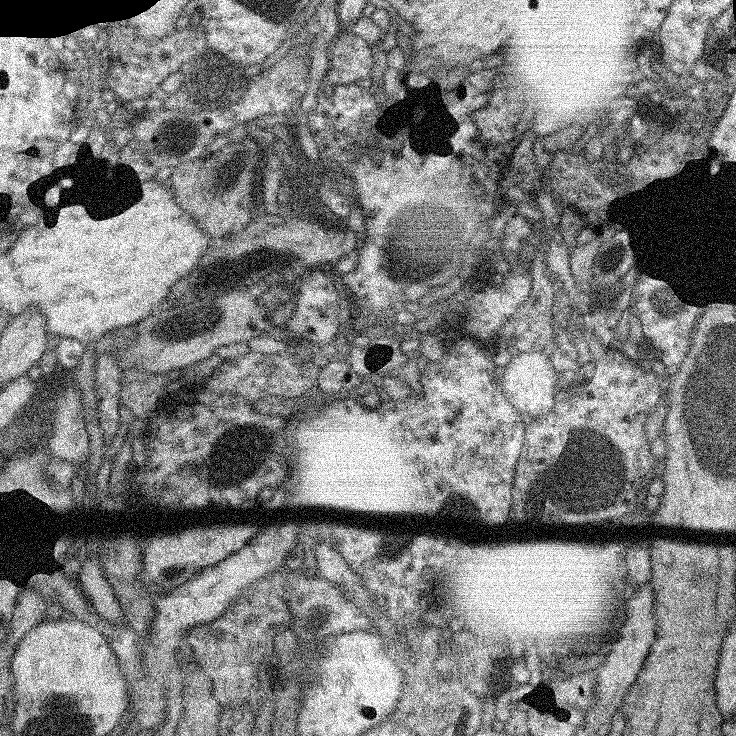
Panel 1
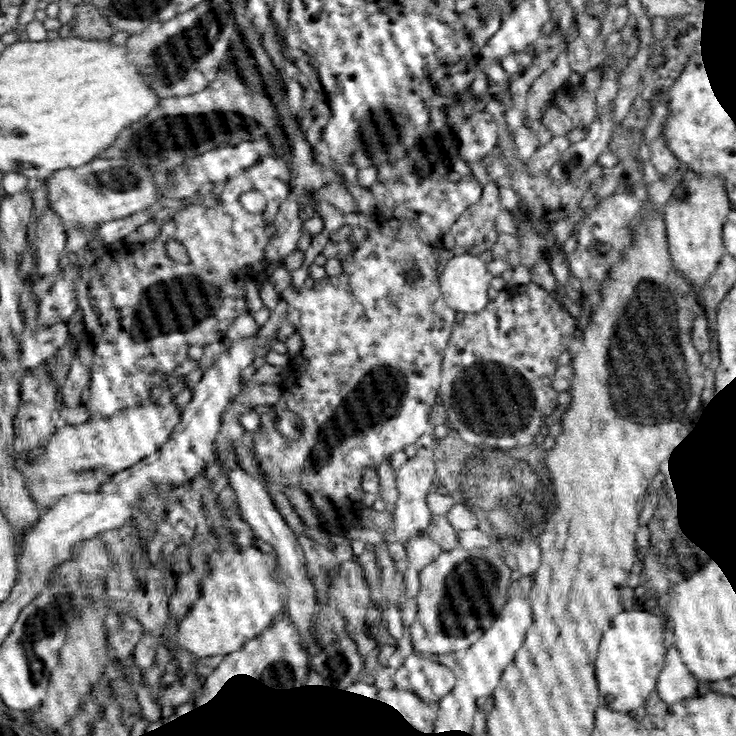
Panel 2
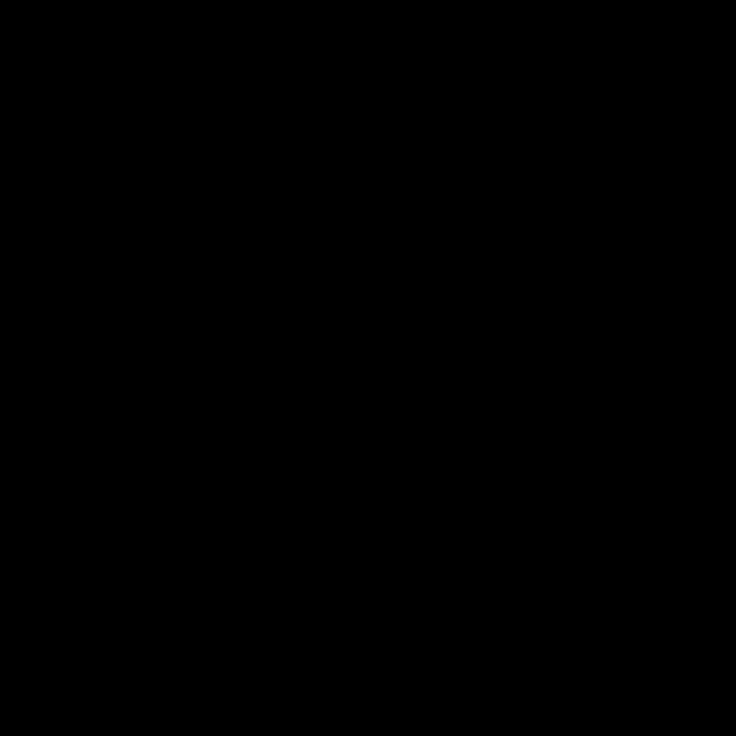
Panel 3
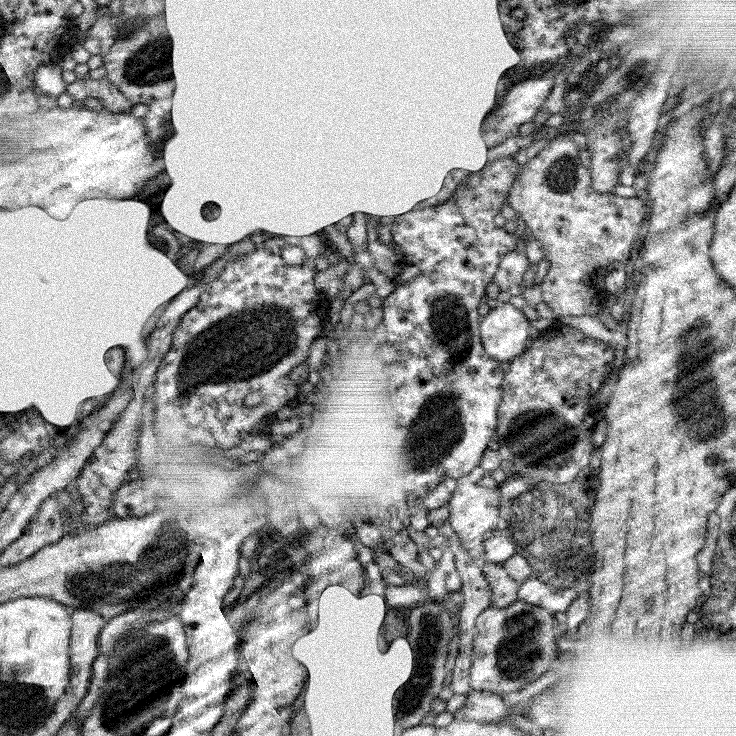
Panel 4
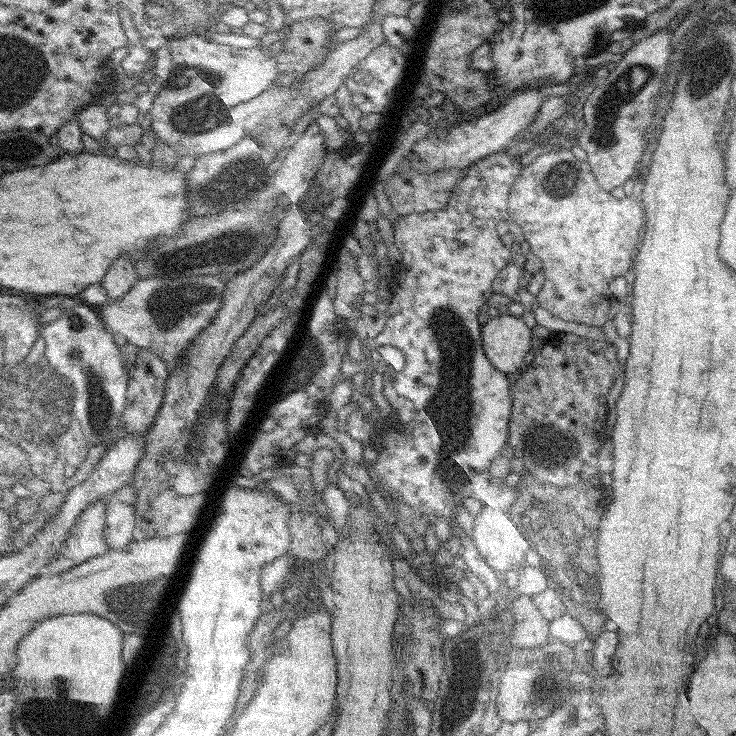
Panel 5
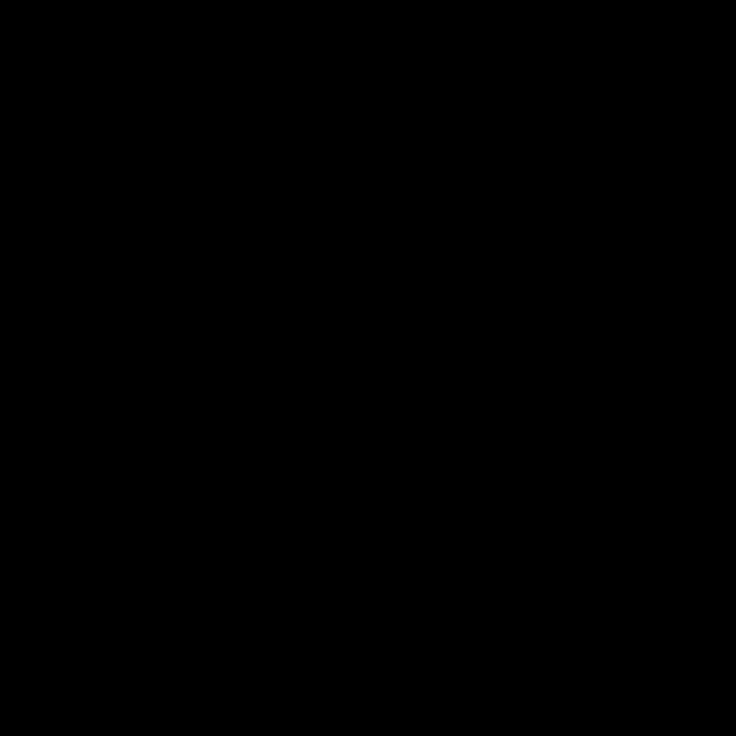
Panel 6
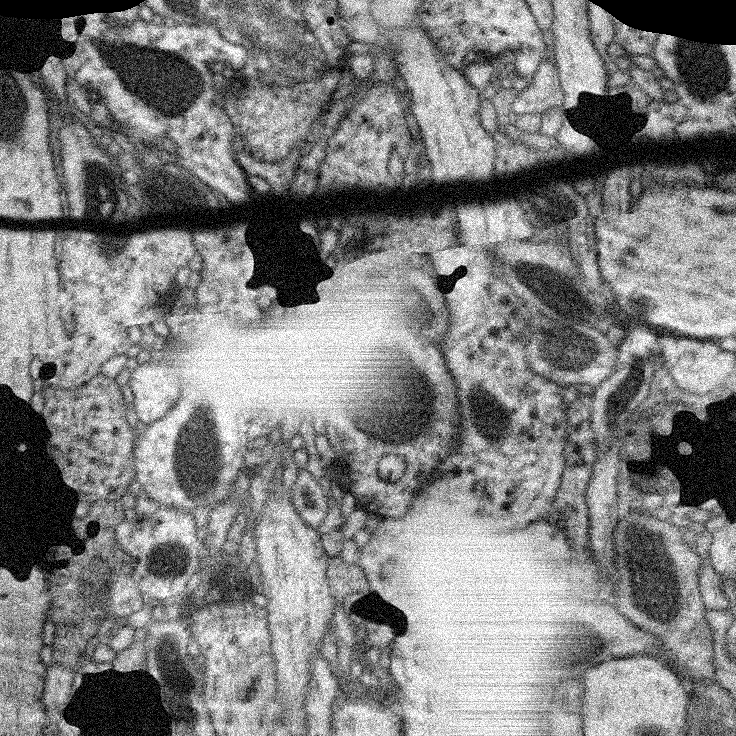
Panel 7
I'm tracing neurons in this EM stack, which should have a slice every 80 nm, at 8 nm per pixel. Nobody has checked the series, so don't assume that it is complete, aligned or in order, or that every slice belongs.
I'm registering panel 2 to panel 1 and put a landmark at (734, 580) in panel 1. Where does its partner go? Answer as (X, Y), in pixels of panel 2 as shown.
(624, 575)

